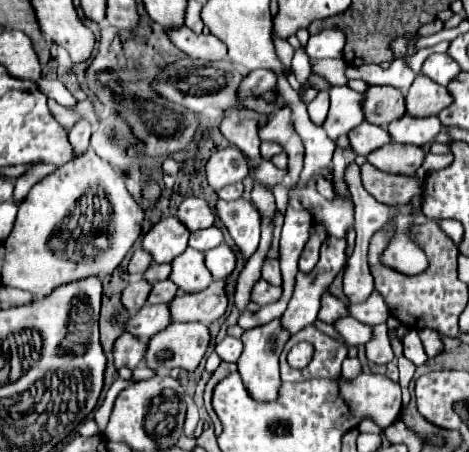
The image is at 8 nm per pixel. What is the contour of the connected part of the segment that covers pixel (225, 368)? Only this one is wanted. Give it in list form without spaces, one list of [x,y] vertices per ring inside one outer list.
[[[221,362],[219,364],[219,368],[211,374],[211,378],[209,378],[209,382],[207,382],[207,386],[205,386],[205,408],[207,408],[207,412],[211,412],[211,392],[213,392],[213,388],[215,388],[215,384],[221,380],[221,378],[225,378],[227,374],[231,374],[231,372],[235,372],[237,370],[237,364],[231,364],[231,362]]]

